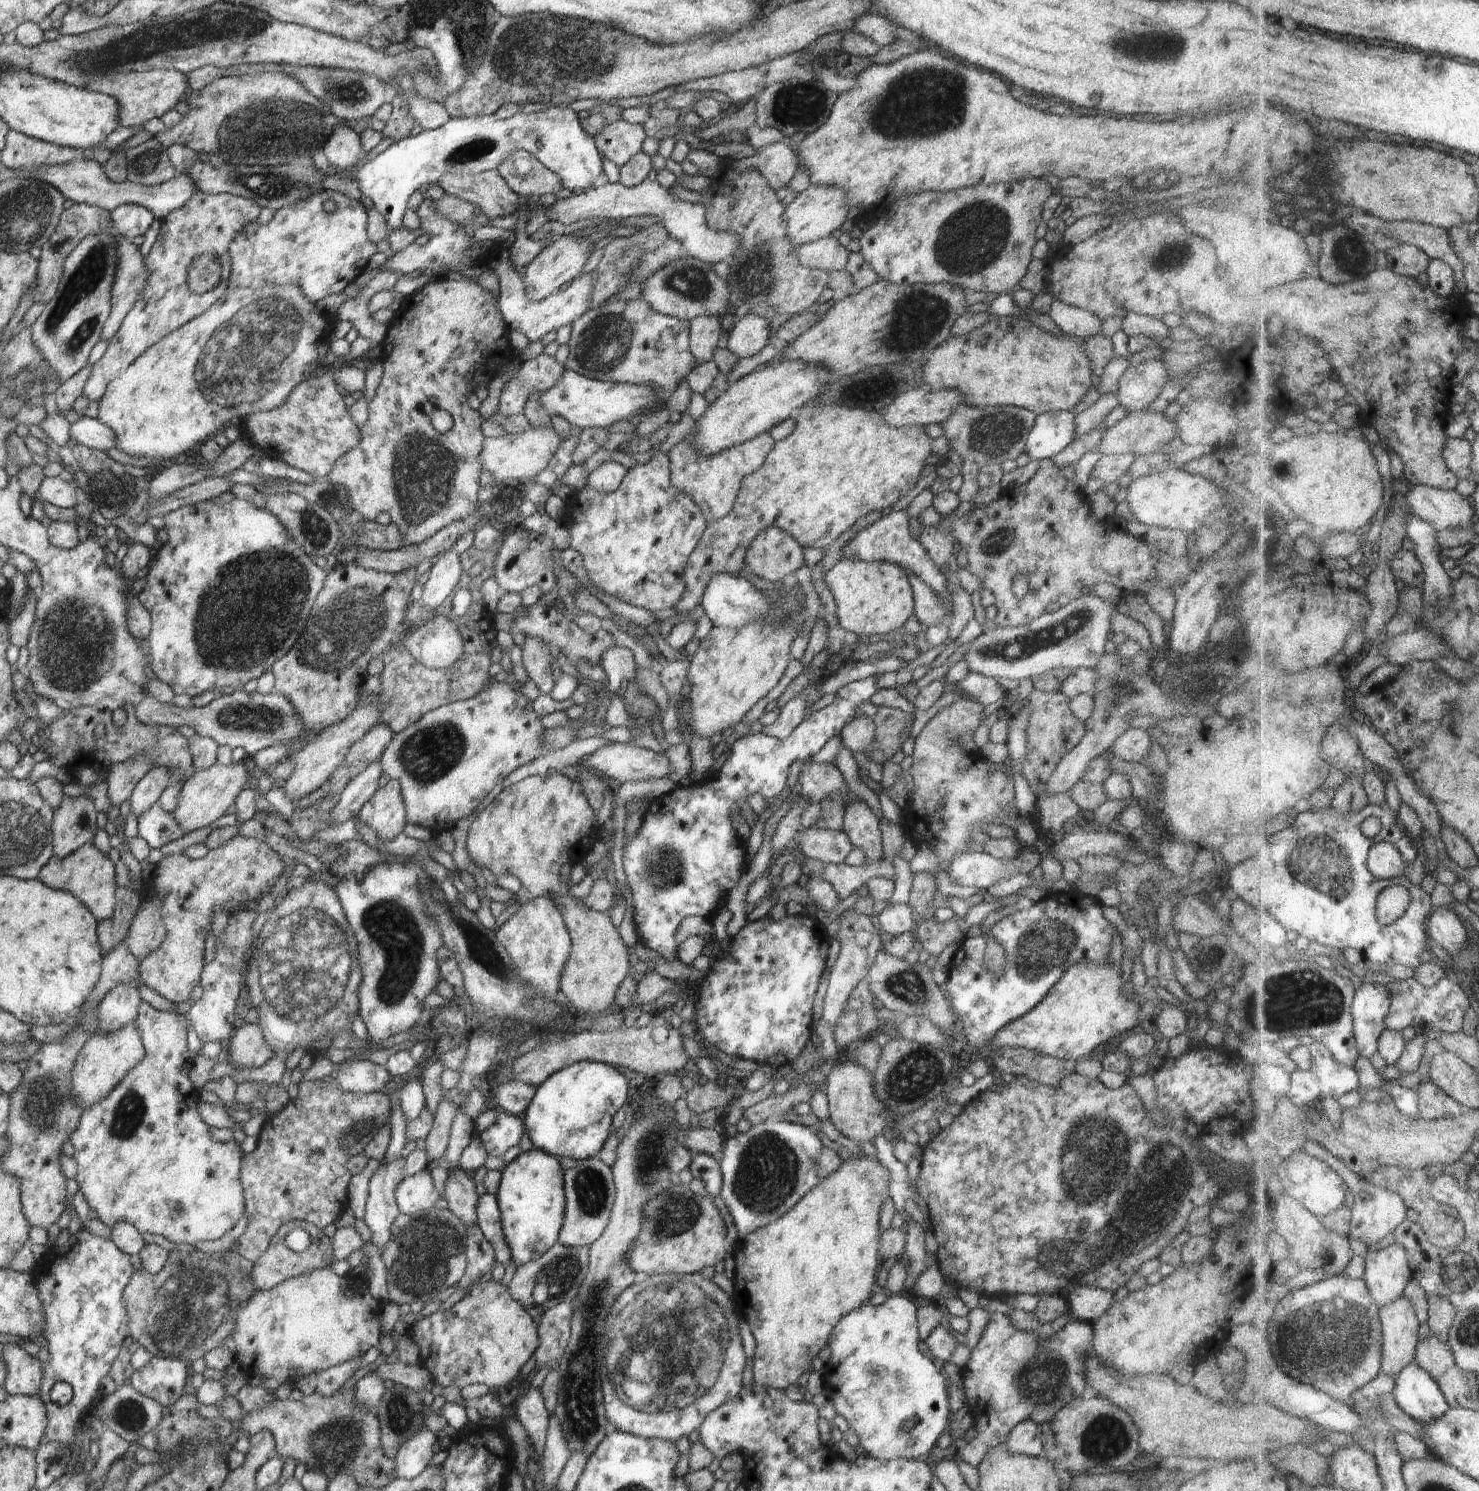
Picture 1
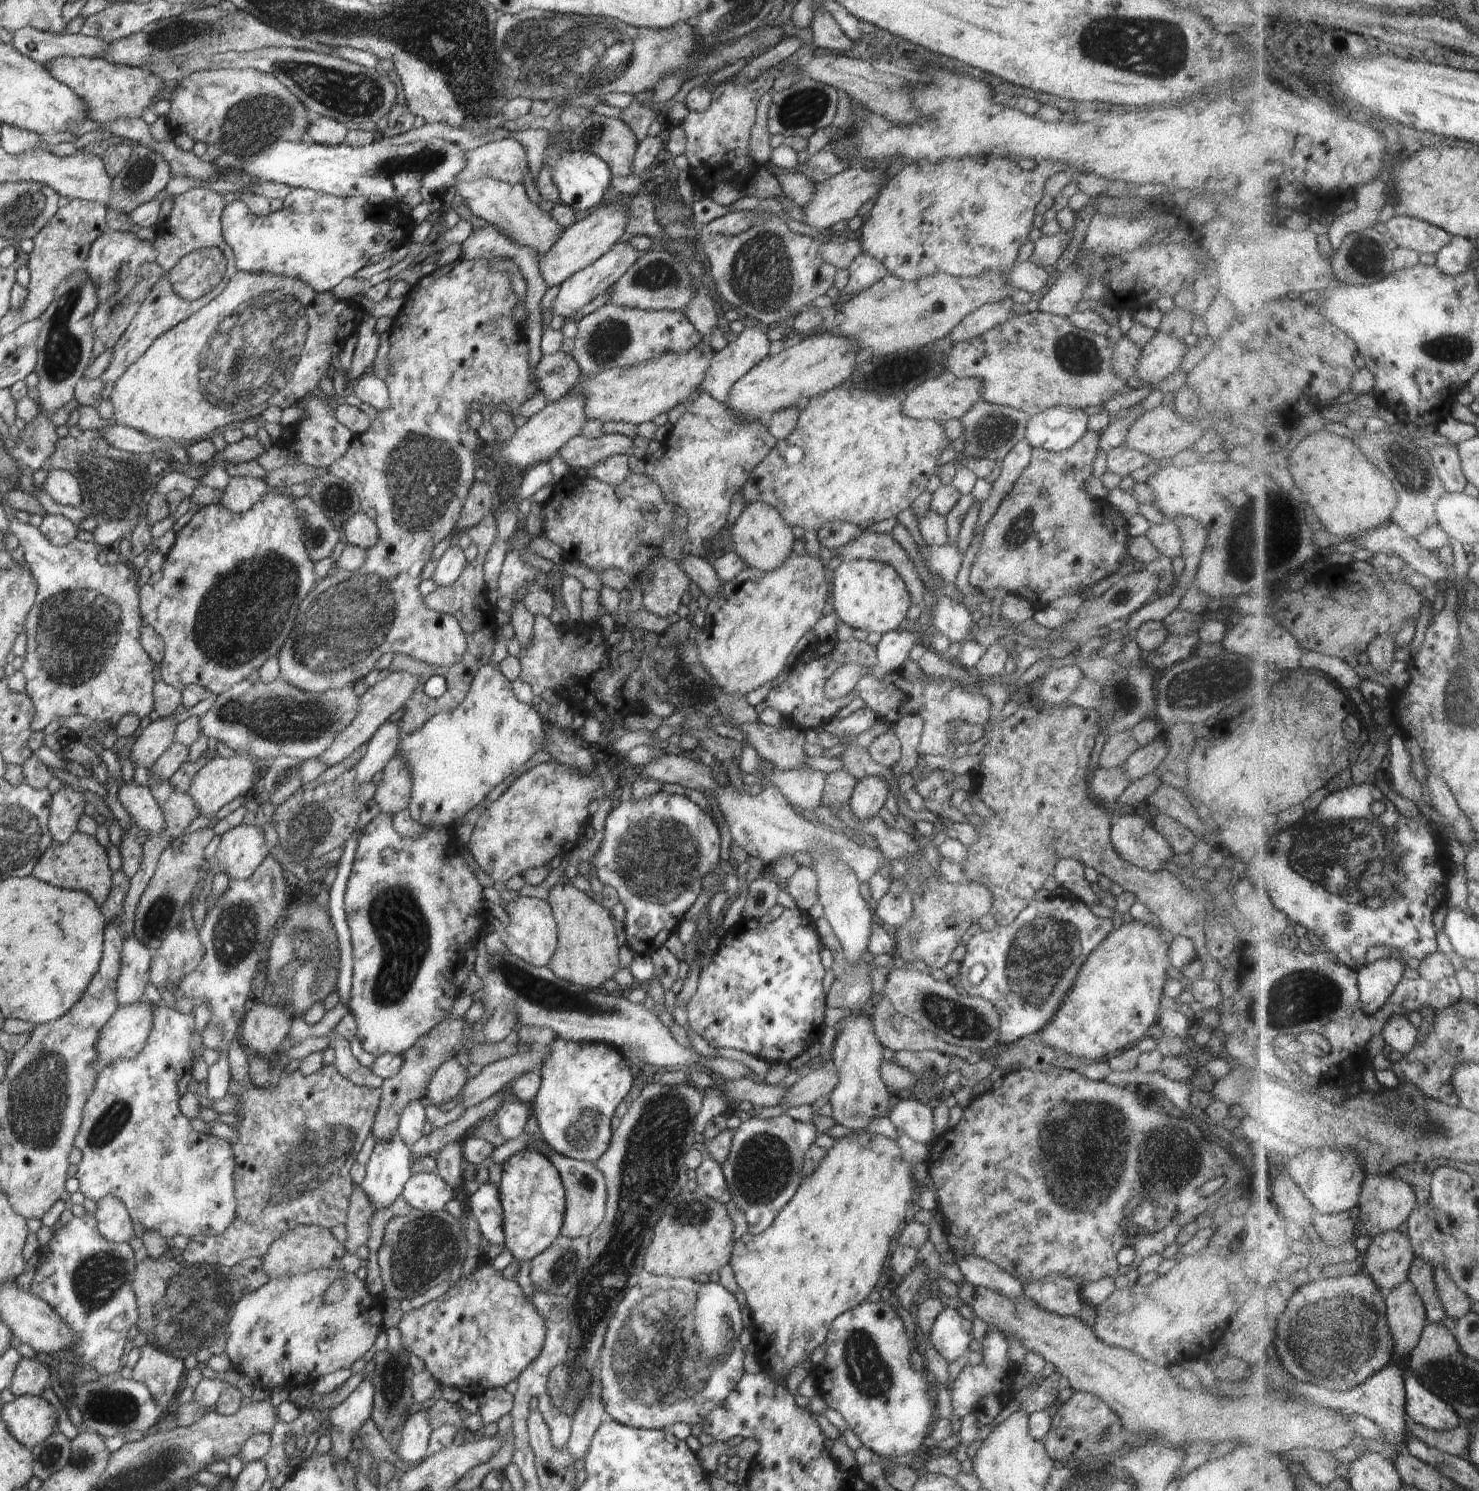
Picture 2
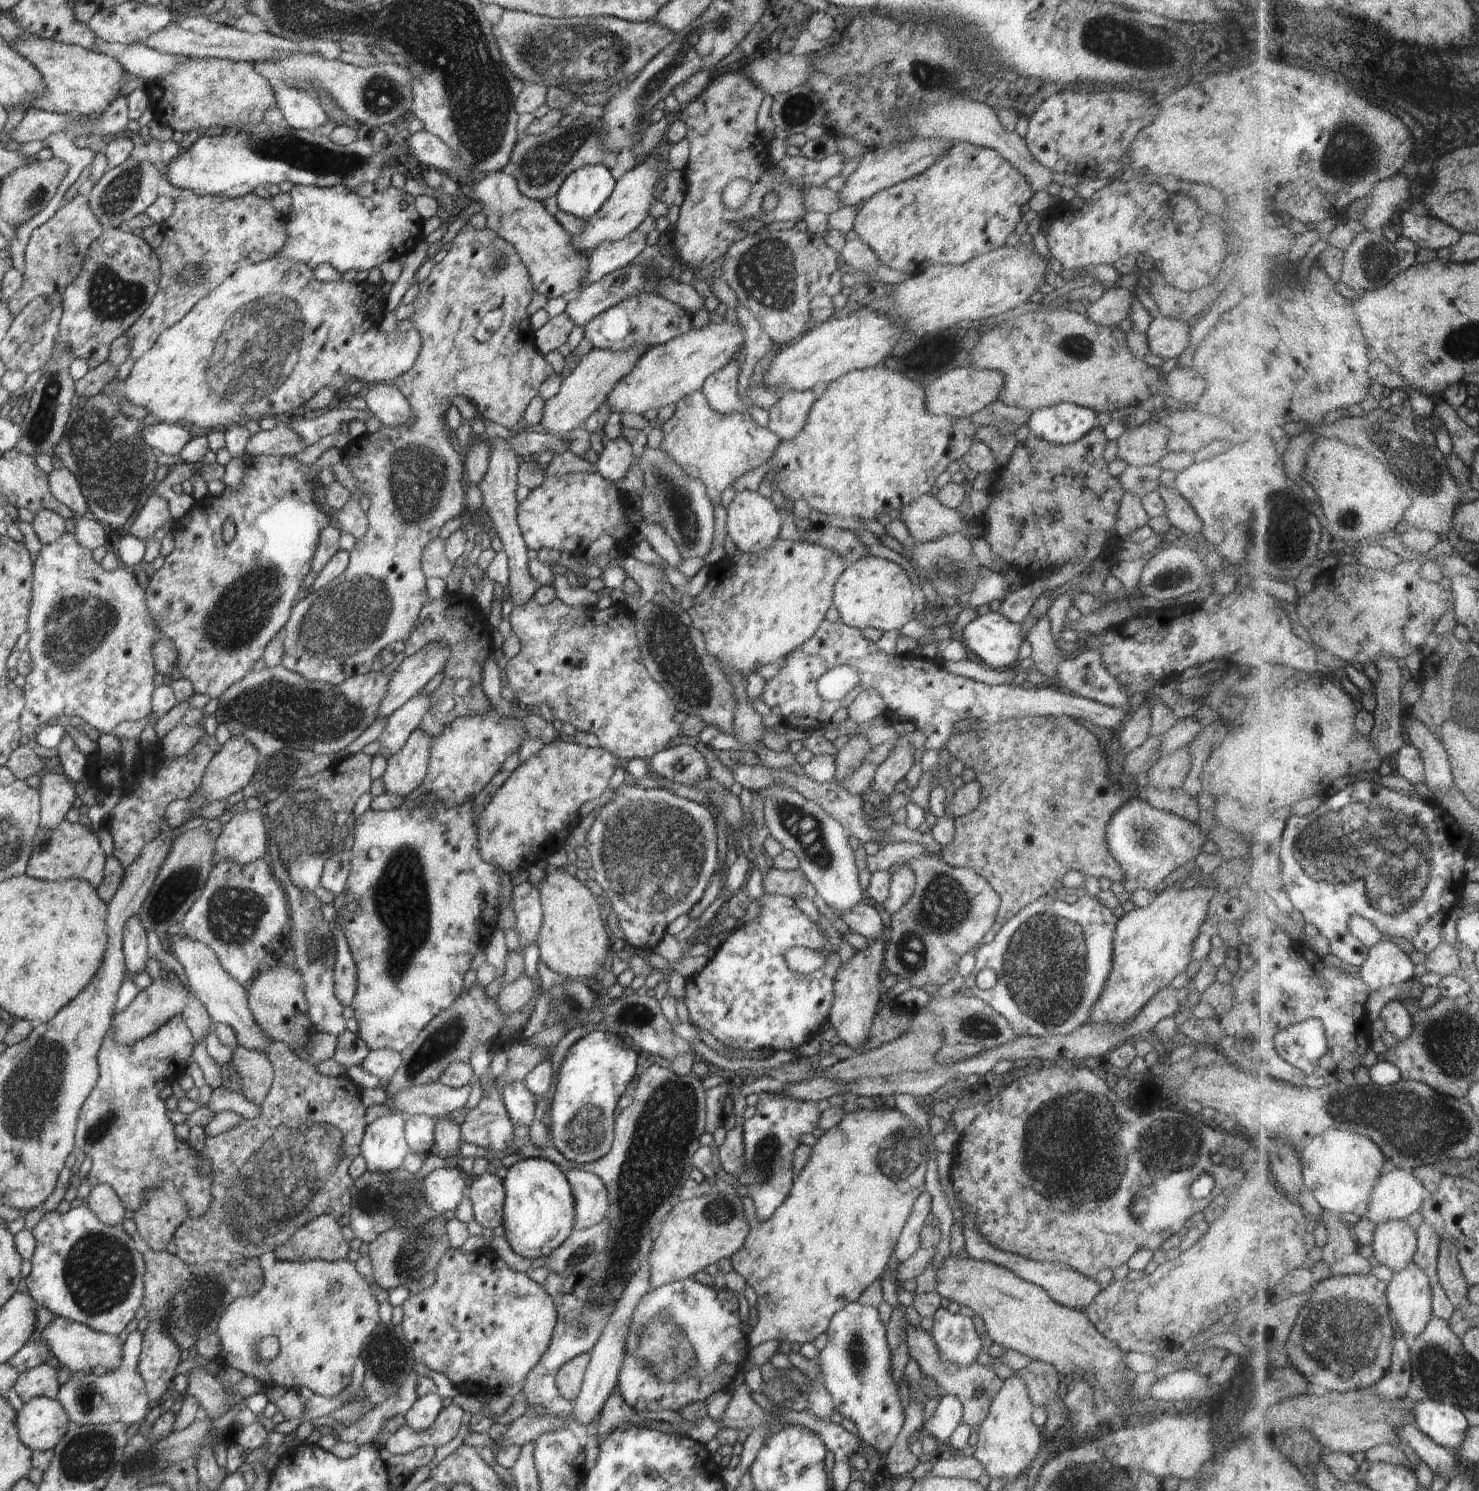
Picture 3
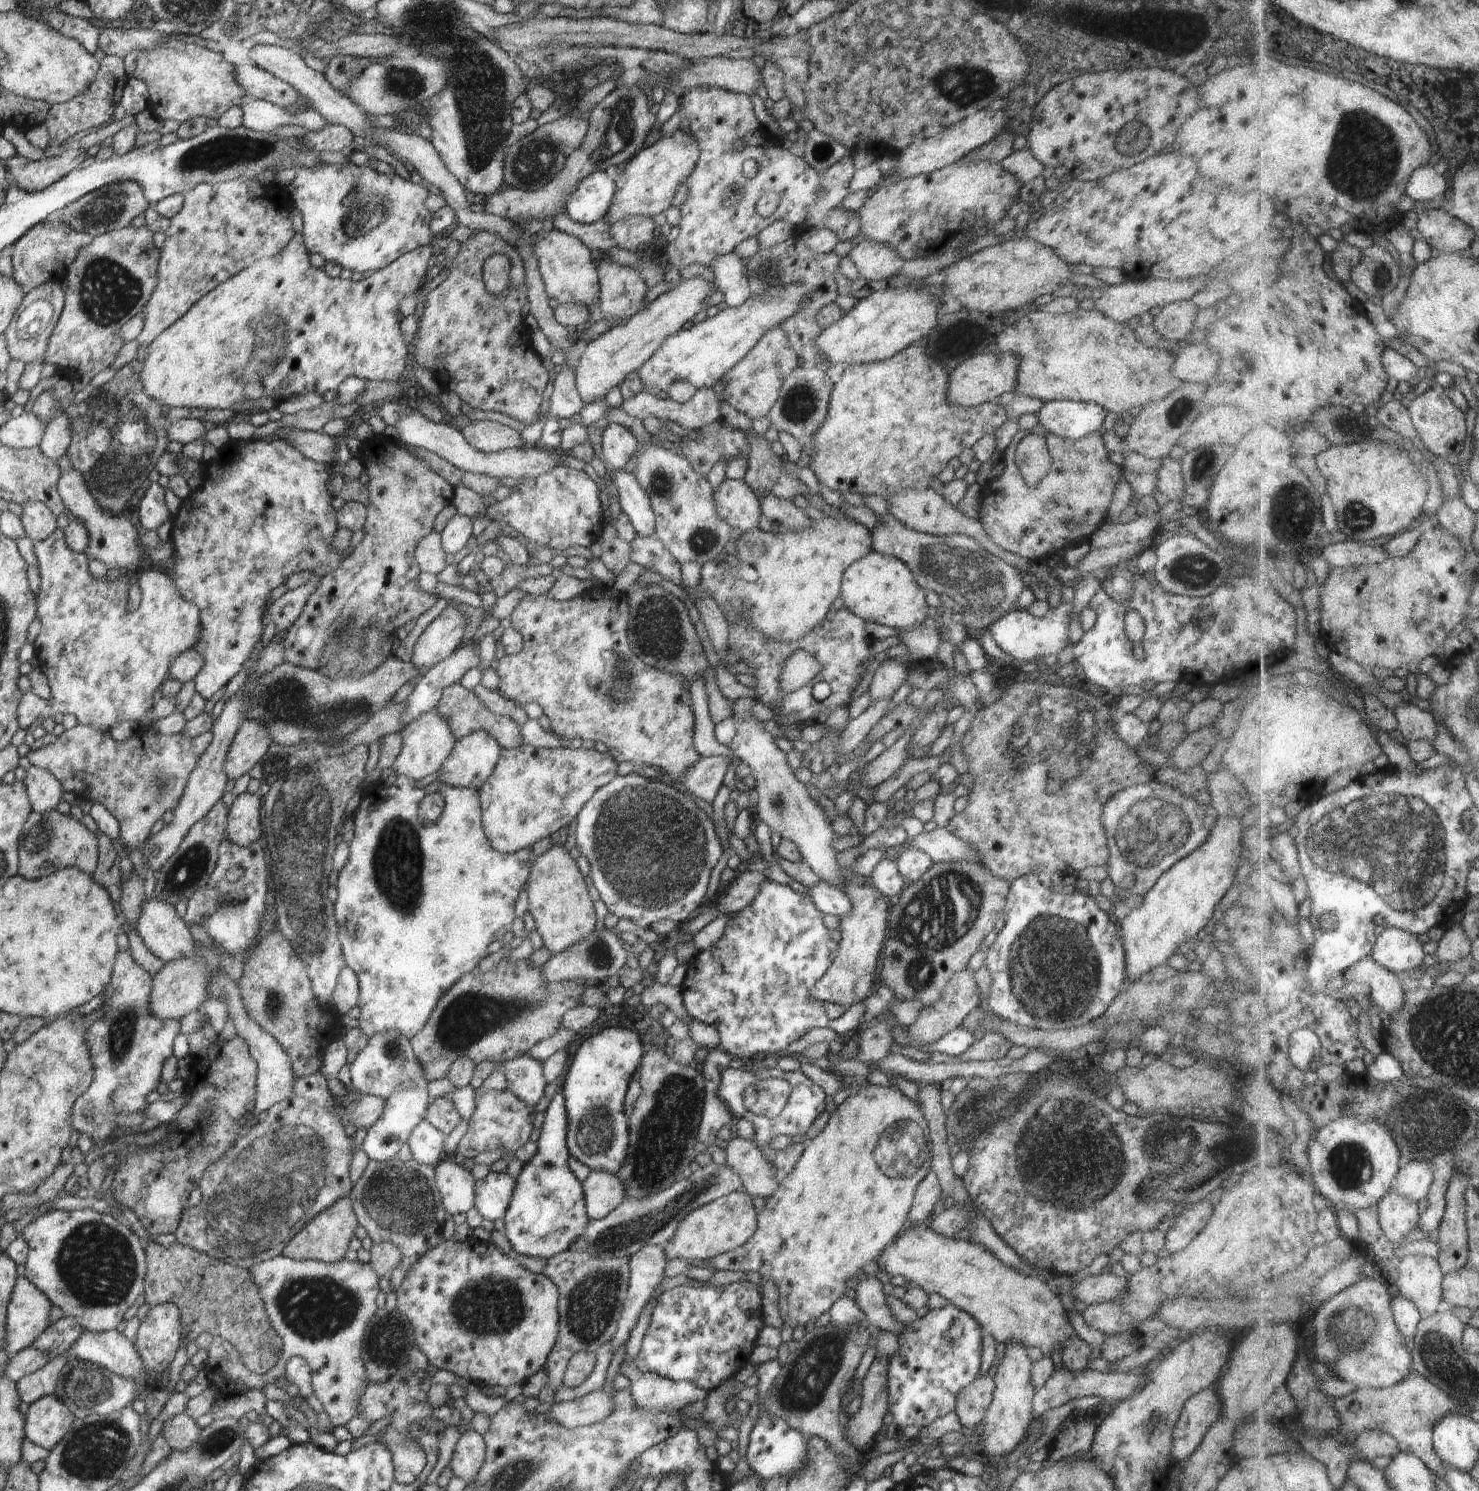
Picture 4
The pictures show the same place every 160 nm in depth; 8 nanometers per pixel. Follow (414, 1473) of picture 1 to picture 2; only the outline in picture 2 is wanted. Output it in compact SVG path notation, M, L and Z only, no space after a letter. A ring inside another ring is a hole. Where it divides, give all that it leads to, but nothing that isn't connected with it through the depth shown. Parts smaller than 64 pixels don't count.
M428 1409L418 1410L408 1416L401 1428L401 1437L396 1454L406 1462L418 1462L428 1456L431 1435L428 1423Z

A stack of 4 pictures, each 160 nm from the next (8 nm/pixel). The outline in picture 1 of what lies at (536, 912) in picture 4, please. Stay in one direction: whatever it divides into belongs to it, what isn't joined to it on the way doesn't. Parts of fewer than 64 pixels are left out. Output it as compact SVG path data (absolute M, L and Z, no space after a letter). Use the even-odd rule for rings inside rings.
M566 893L553 898L568 929L571 953L563 966L560 990L574 1012L598 1014L613 1002L620 983L629 974L630 949L624 944L618 929L612 925L609 913L589 909L582 899Z

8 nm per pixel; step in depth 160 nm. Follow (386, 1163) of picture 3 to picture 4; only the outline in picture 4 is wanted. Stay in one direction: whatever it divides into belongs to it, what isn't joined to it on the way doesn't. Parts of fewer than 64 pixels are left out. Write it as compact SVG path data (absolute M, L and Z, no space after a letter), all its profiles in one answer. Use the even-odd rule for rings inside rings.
M392 1029L385 1033L374 1034L368 1039L368 1044L357 1054L356 1060L350 1067L350 1089L358 1090L362 1094L384 1096L385 1107L380 1118L368 1128L363 1143L364 1152L370 1159L375 1161L389 1161L394 1158L400 1148L408 1142L411 1132L422 1122L427 1113L427 1106L431 1102L427 1083L430 1081L423 1075L423 1068L420 1061L415 1057L412 1050L410 1039L399 1032L398 1029Z

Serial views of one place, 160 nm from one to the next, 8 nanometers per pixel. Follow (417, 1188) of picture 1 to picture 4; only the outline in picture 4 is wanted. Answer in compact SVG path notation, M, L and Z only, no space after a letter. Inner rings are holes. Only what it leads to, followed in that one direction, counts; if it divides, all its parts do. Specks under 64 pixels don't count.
M459 1162L438 1163L435 1181L439 1188L444 1208L451 1214L464 1214L475 1206L475 1180L471 1171Z

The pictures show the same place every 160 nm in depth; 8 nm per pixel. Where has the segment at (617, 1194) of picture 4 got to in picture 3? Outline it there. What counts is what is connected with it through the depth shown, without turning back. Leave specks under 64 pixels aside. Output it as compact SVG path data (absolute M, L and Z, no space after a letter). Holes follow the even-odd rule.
M559 1167L570 1183L575 1198L574 1229L584 1230L606 1219L609 1194L602 1180L590 1171Z

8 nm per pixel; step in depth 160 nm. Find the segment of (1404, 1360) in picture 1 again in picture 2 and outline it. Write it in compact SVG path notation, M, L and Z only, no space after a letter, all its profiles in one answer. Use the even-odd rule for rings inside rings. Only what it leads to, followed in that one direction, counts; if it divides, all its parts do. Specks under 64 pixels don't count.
M1410 1279L1394 1289L1388 1295L1387 1302L1397 1358L1410 1357L1413 1350L1421 1344L1425 1328L1430 1323L1425 1299Z

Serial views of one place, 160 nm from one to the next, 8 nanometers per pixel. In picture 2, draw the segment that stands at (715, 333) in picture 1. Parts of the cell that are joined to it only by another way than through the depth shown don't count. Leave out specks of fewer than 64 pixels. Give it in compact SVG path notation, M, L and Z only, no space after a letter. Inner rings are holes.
M699 293L688 302L682 312L686 315L690 324L702 336L702 341L696 347L704 351L705 354L710 354L712 352L712 348L710 347L711 332L718 325L716 310L712 305L710 297Z

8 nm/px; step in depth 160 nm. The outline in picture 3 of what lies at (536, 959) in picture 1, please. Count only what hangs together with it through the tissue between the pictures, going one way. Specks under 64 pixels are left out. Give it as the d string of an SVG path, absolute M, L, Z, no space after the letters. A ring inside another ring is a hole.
M528 881L519 883L512 889L514 896L514 914L516 914L516 932L520 936L517 949L524 952L528 942L537 945L538 933L543 921L543 910L539 899L539 890Z

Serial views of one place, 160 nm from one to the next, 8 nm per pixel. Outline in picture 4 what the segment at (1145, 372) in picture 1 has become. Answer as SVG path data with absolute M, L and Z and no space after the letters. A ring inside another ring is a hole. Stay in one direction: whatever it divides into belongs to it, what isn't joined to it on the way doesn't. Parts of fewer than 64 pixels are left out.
M1191 299L1164 305L1155 316L1153 326L1165 340L1185 344L1195 326L1198 308Z

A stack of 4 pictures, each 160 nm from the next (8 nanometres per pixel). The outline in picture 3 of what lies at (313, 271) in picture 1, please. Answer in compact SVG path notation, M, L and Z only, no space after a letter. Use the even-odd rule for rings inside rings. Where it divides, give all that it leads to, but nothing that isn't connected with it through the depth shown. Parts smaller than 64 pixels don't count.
M294 185L289 193L292 213L286 216L287 241L274 257L282 255L312 270L326 262L341 273L372 270L382 262L408 255L425 238L423 218L414 208L415 198L404 189L391 186L369 197L360 197L344 185Z

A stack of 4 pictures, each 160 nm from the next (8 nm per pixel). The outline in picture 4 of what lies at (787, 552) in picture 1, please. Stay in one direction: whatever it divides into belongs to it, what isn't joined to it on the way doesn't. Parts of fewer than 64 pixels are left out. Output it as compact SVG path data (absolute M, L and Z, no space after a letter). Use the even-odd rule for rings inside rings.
M725 478L716 490L713 490L714 510L733 529L743 533L758 529L760 501L754 491L743 479Z

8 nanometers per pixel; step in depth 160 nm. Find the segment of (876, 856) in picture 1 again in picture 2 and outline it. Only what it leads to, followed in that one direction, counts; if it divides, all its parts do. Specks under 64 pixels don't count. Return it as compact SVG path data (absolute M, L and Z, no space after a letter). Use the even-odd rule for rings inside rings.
M869 776L860 779L849 798L849 807L855 817L867 821L879 814L885 806L889 792L889 784L881 776Z

